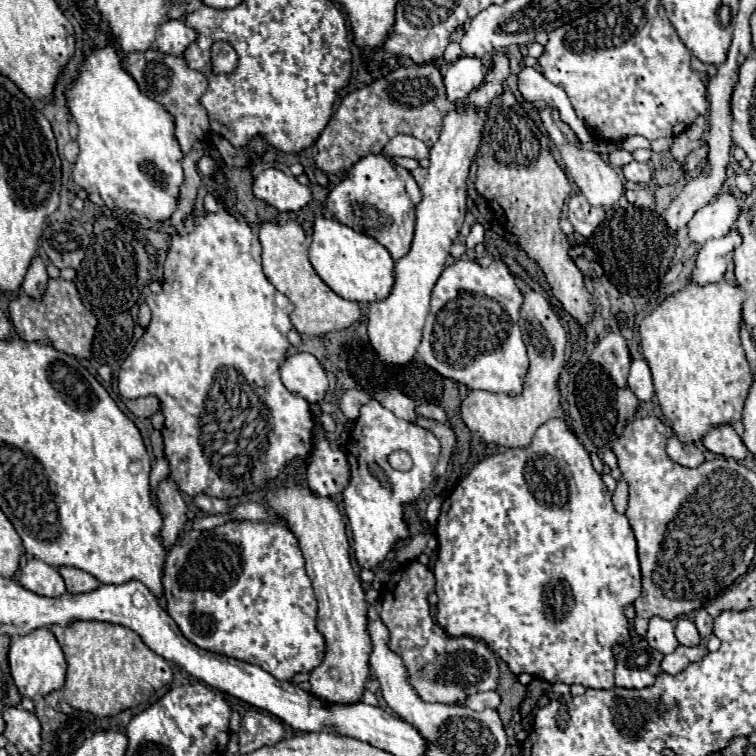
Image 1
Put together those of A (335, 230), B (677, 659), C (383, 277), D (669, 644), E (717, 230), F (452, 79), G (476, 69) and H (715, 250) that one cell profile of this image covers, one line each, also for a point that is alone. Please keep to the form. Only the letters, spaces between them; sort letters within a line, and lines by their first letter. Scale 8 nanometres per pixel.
A C
B
D
E
F G
H

